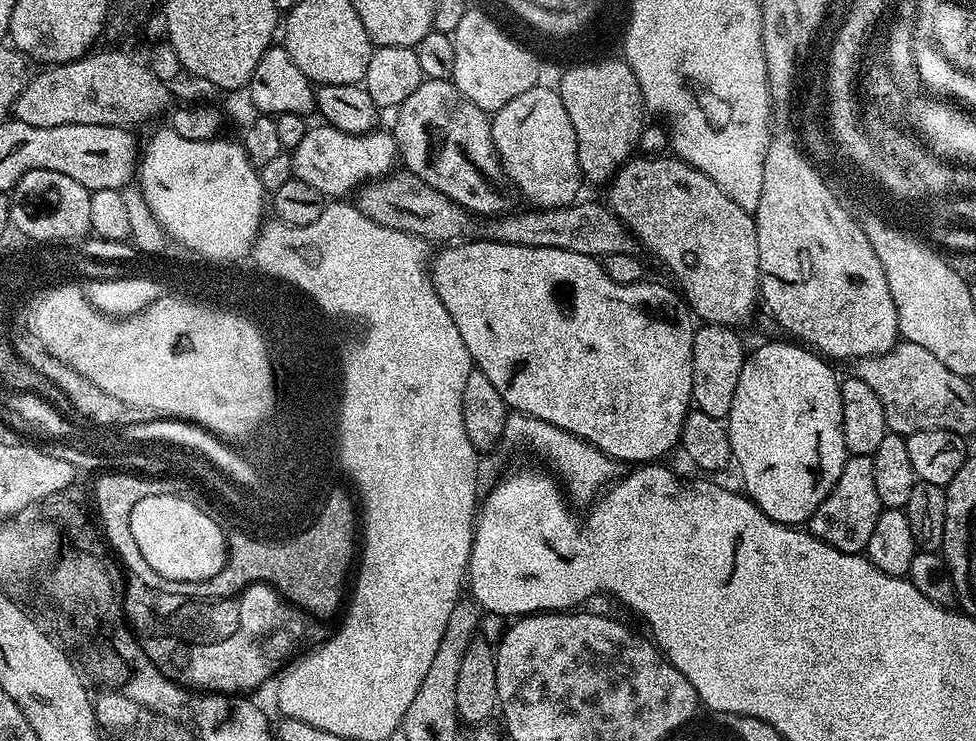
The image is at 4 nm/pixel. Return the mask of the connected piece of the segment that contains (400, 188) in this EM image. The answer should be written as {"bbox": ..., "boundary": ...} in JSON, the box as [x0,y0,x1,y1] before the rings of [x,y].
{"bbox":[356,170,474,242],"boundary":[[[400,170],[387,177],[365,183],[357,191],[356,196],[358,196],[357,208],[374,222],[402,233],[422,237],[429,242],[459,241],[469,235],[467,232],[471,230],[474,223],[473,217],[465,208],[459,208],[444,194],[438,194],[434,186],[422,182],[420,178],[407,170]]]}

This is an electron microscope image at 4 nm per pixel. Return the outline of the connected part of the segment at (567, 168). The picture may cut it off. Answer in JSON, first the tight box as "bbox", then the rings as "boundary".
{"bbox":[490,86,582,210],"boundary":[[[537,86],[526,90],[526,94],[510,98],[506,106],[491,113],[490,119],[492,141],[500,158],[500,167],[504,169],[511,187],[516,187],[532,203],[529,205],[551,210],[577,203],[582,185],[578,142],[570,114],[566,114],[566,106],[562,106],[562,98],[555,87]]]}

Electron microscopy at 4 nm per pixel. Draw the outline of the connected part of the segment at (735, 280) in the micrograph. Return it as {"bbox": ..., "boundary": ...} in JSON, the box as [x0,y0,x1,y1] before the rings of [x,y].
{"bbox":[606,154,761,330],"boundary":[[[640,154],[635,158],[628,160],[616,175],[612,177],[607,185],[608,197],[606,203],[611,208],[612,213],[619,218],[624,227],[632,233],[635,243],[640,244],[676,279],[675,287],[682,293],[683,299],[686,301],[687,307],[691,309],[697,317],[701,316],[704,324],[721,324],[727,328],[737,330],[743,329],[742,326],[756,312],[756,304],[761,299],[760,294],[760,267],[758,266],[758,236],[756,234],[756,218],[753,213],[742,210],[742,206],[738,206],[738,202],[734,202],[734,198],[730,198],[730,194],[726,194],[717,186],[710,178],[706,178],[706,174],[702,174],[702,170],[698,170],[694,166],[687,164],[685,160],[680,160],[674,154]]]}

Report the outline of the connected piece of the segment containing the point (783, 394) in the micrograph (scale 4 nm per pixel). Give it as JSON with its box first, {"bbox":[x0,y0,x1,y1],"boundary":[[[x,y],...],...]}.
{"bbox":[726,342,850,526],"boundary":[[[796,342],[790,344],[764,344],[756,353],[749,355],[742,366],[742,374],[738,374],[738,390],[734,390],[734,406],[730,406],[730,414],[726,417],[726,431],[732,447],[734,468],[740,471],[740,480],[744,483],[743,491],[774,522],[789,526],[804,526],[809,523],[818,510],[818,506],[832,492],[832,487],[844,469],[844,462],[850,453],[844,445],[844,427],[842,426],[842,398],[840,397],[840,380],[832,373],[833,366],[827,359],[821,358],[815,351]]]}

